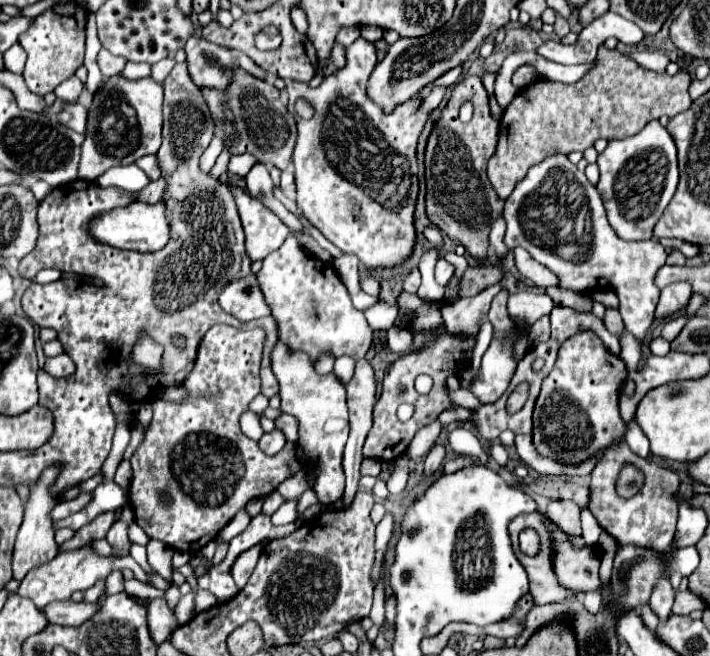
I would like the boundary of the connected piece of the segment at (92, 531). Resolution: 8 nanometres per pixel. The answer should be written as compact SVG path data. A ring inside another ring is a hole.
M107 511L103 515L97 515L95 521L87 523L81 527L79 531L75 531L73 539L69 539L59 546L59 551L75 549L85 545L85 541L93 541L93 539L103 539L111 527L111 523L115 521L115 511Z

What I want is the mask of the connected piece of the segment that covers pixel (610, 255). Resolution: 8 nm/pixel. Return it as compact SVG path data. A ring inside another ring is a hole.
M559 153L559 155L547 157L545 161L541 161L533 169L529 169L525 179L517 183L515 191L505 201L503 219L507 223L505 245L507 247L523 247L525 251L529 251L529 255L535 261L543 263L545 267L549 267L553 273L559 275L561 287L567 287L573 291L581 291L581 289L593 291L593 289L599 289L601 285L609 285L621 301L621 315L623 315L627 331L639 343L643 343L643 339L653 323L653 313L655 313L659 293L661 293L659 287L655 285L655 275L665 265L667 253L655 241L639 241L637 243L637 241L619 239L615 235L615 231L611 229L611 225L607 223L605 209L603 209L597 189L587 181L585 175L577 173L577 167L565 155Z

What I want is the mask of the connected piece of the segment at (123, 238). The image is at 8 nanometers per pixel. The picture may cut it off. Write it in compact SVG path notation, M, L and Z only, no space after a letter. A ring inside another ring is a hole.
M135 201L129 207L119 207L115 211L103 213L101 217L97 217L97 221L93 221L93 237L117 249L133 249L141 253L159 251L169 243L169 237L171 237L171 227L167 221L167 207L163 203L149 205L149 203Z

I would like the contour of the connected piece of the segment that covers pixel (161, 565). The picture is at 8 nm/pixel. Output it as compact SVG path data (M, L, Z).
M149 541L149 545L147 545L147 563L165 581L169 581L169 585L173 585L173 577L171 577L173 575L171 555L173 555L173 549L169 549L169 545L165 545L161 541Z

